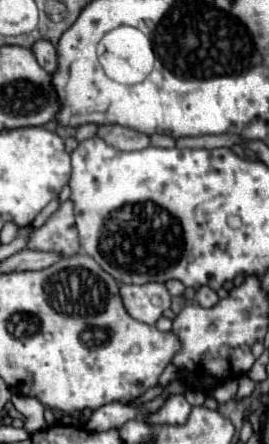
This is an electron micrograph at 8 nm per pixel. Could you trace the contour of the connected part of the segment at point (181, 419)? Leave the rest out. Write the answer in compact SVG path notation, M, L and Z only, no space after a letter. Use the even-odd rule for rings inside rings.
M172 395L158 413L150 415L150 421L154 425L164 425L164 423L184 425L188 421L190 409L192 409L192 405L184 399L184 395Z

